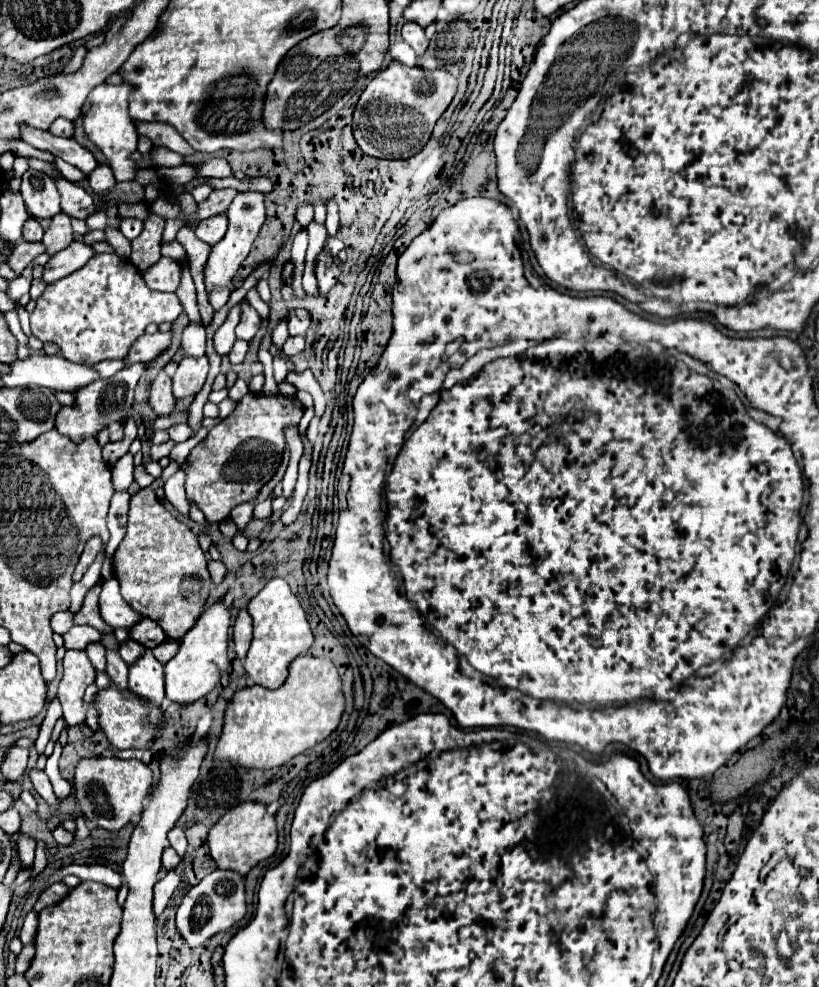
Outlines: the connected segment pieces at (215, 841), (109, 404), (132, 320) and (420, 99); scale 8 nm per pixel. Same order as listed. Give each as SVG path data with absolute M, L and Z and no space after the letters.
M241 802L231 808L221 820L209 830L209 854L217 868L247 874L261 860L267 860L277 850L277 826L275 818L267 814L261 802Z
M133 364L133 366L125 366L121 372L117 372L115 376L107 378L107 380L97 380L81 390L75 392L75 406L63 406L57 414L55 420L55 428L73 438L73 440L83 440L85 436L95 436L101 428L111 426L121 422L121 418L125 418L131 412L131 404L133 404L133 390L141 378L141 374L149 368L149 364Z
M97 254L85 268L49 284L31 312L31 332L41 342L57 344L73 364L93 366L101 360L125 358L133 342L155 322L173 322L183 312L175 294L147 288L139 268L117 254Z
M391 62L363 90L355 114L353 114L353 134L359 148L373 156L385 160L405 160L415 156L431 138L435 122L451 104L457 92L457 78L447 70L423 70L409 68L401 62Z

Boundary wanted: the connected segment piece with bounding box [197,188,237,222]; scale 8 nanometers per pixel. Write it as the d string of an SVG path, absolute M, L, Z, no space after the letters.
M225 188L225 190L213 190L209 194L209 198L205 202L199 204L199 212L197 212L197 222L223 214L225 208L229 208L229 204L233 202L233 196L237 194L237 190L233 188Z

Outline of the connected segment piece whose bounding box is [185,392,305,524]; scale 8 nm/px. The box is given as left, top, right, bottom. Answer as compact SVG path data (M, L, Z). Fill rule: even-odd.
M245 394L231 416L215 424L205 442L191 450L185 468L187 500L195 502L213 524L227 520L237 504L255 500L281 464L287 446L285 428L297 426L303 412L305 408L297 398L281 394Z

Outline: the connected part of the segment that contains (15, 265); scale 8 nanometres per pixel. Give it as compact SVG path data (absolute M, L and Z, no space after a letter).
M25 242L17 244L17 248L13 250L11 258L9 258L9 266L15 270L15 272L23 272L23 268L26 268L35 257L46 252L45 246L41 242Z

